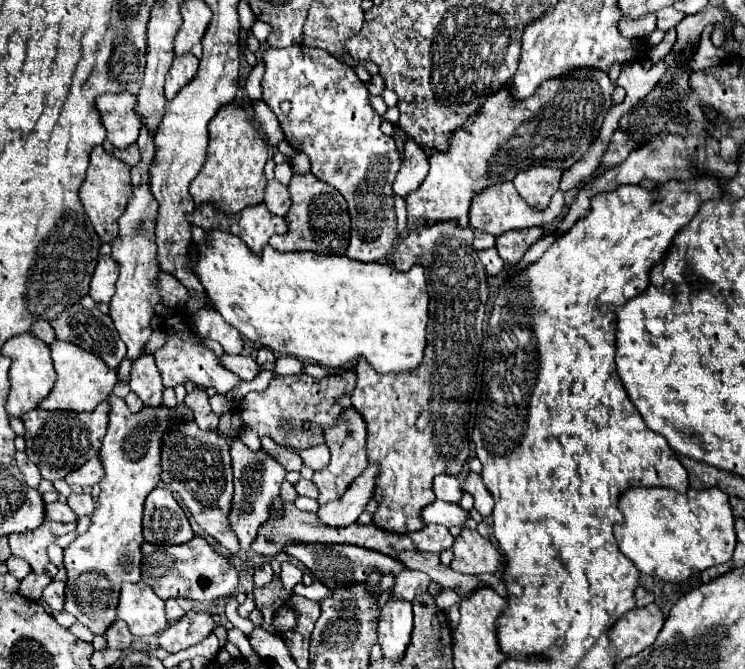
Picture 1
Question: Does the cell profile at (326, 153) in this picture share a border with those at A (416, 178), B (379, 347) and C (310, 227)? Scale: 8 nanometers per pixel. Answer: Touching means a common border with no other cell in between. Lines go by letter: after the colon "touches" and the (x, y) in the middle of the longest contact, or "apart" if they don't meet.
A: touches (397, 173)
B: touches (363, 260)
C: touches (343, 198)

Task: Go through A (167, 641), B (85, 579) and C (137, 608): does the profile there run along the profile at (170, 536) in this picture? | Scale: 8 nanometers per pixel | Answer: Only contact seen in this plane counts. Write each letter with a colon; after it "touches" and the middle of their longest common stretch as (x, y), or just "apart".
A: apart
B: touches (142, 513)
C: apart

